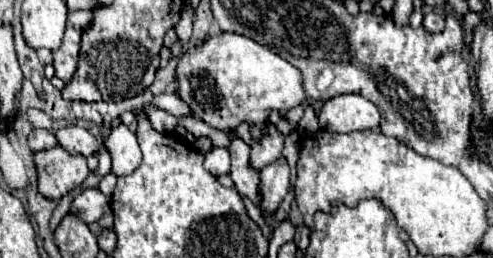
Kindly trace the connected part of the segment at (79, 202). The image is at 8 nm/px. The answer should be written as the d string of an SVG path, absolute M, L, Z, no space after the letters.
M87 188L79 196L75 196L71 204L71 214L81 216L83 222L97 222L105 212L111 210L109 198L99 188Z

